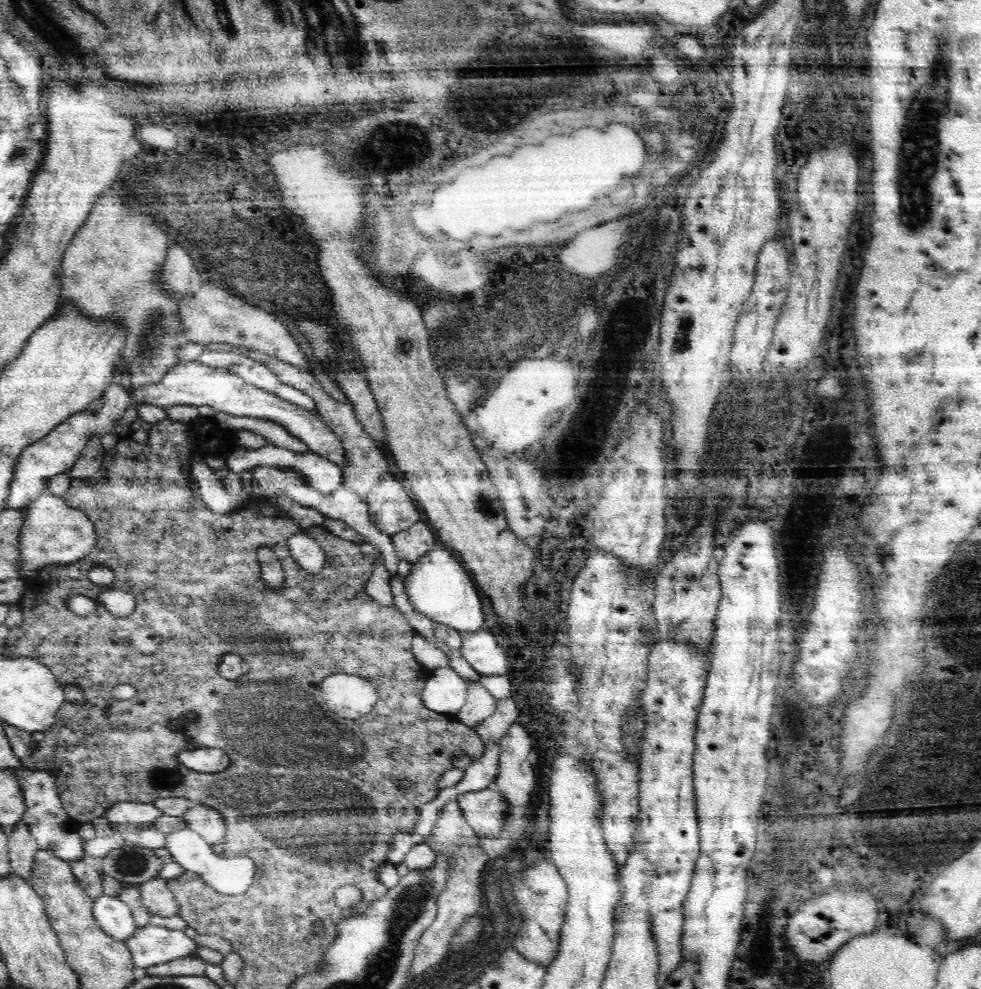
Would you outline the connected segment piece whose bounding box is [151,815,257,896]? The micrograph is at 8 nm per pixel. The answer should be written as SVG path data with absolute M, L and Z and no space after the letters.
M163 815L152 827L166 833L166 849L170 851L174 861L182 865L185 870L200 875L212 888L228 896L242 895L248 890L256 876L256 863L250 857L222 857L212 850L212 845L206 842L206 837L189 828L182 817Z

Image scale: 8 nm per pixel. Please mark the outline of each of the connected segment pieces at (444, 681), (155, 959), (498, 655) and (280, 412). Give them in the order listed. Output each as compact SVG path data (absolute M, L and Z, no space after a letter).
M432 668L425 682L421 700L426 709L455 716L467 701L467 682L452 668Z
M154 925L138 927L125 943L130 949L135 967L145 969L178 958L196 956L196 949L200 947L182 930Z
M488 628L462 634L462 656L480 675L508 674L508 658L500 645L498 636Z
M180 362L171 368L157 383L138 386L130 390L131 406L136 403L148 403L167 408L174 405L212 406L216 411L226 412L234 416L253 416L278 423L292 435L308 445L310 452L316 453L341 469L346 466L344 446L338 435L326 425L316 412L300 408L300 406L278 397L272 392L244 382L240 376L228 369L206 366L202 362Z

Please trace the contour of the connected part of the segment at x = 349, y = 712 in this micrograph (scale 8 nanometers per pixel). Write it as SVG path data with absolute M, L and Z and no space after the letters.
M332 674L322 682L322 696L328 702L326 708L338 712L342 718L360 718L375 709L376 691L373 685L360 676Z

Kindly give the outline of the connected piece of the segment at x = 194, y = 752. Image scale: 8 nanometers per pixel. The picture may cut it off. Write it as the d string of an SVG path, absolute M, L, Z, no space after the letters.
M192 748L180 750L176 761L196 772L216 773L229 767L229 757L218 748Z

